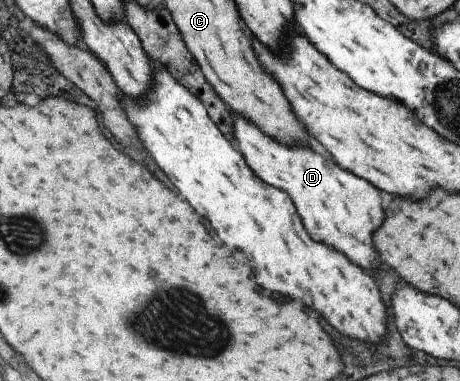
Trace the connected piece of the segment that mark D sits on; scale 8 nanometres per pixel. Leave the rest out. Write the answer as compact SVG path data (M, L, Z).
M234 113L232 138L235 148L239 148L243 160L259 180L285 190L291 196L301 224L311 240L327 244L329 248L341 252L347 260L351 260L351 264L363 270L381 268L381 264L375 262L377 252L373 248L371 236L375 228L383 224L383 210L379 206L379 192L371 184L341 170L331 160L311 152L309 148L277 144L251 124L251 121Z

